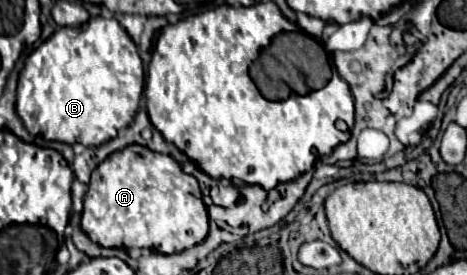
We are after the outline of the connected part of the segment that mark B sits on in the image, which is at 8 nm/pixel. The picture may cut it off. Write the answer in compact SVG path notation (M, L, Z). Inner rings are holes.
M91 17L81 27L59 27L49 37L49 41L45 41L27 57L23 73L19 75L17 115L34 137L45 137L47 141L63 141L69 145L81 143L85 147L101 145L117 137L117 133L133 121L144 88L144 65L127 31L121 29L115 19Z

